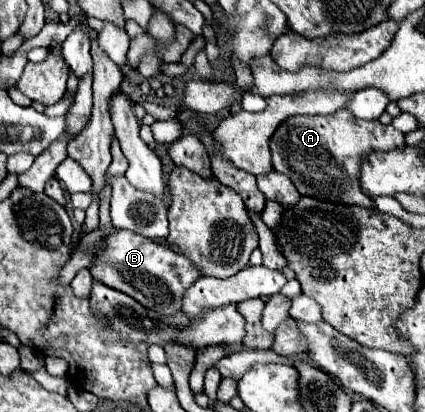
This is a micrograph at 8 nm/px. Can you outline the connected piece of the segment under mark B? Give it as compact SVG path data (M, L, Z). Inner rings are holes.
M116 229L110 237L106 237L106 247L94 259L90 273L106 287L122 291L140 305L156 309L164 315L180 311L184 289L200 277L200 273L196 273L196 269L192 269L192 265L188 265L188 261L184 261L178 253L128 229Z

